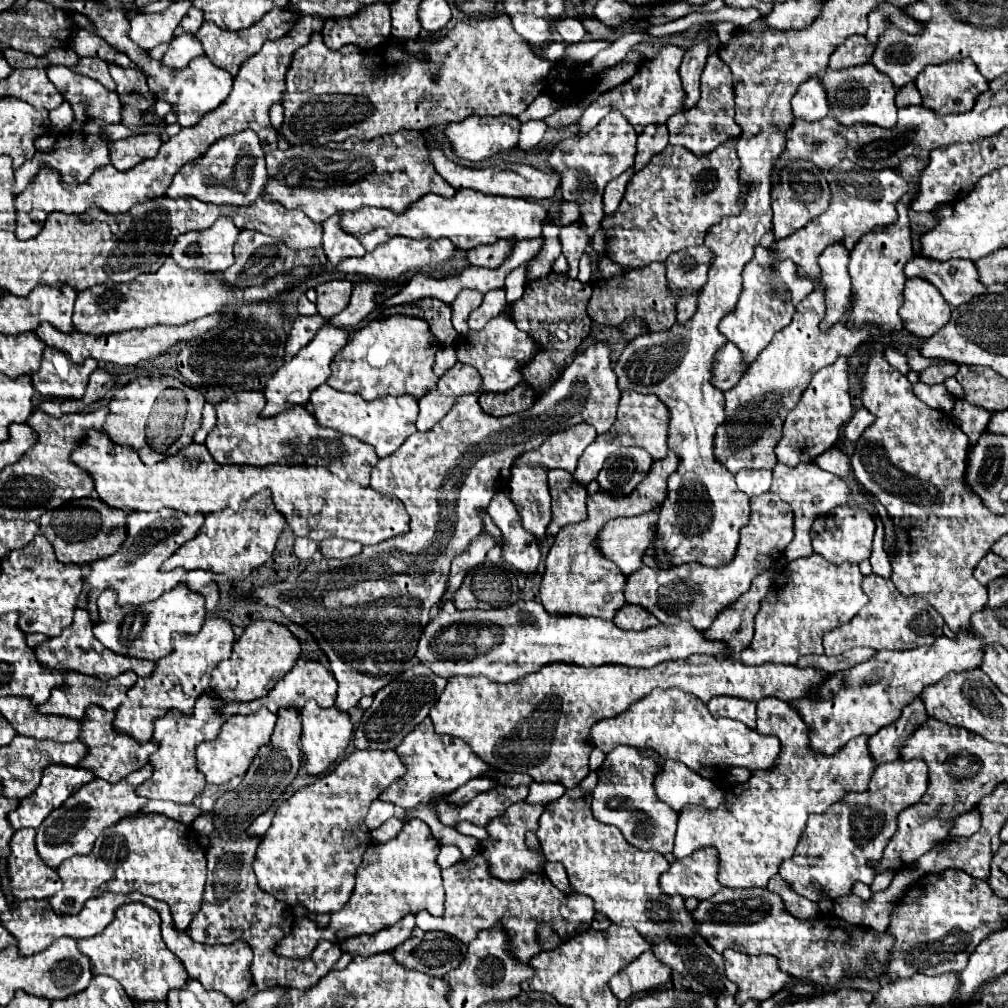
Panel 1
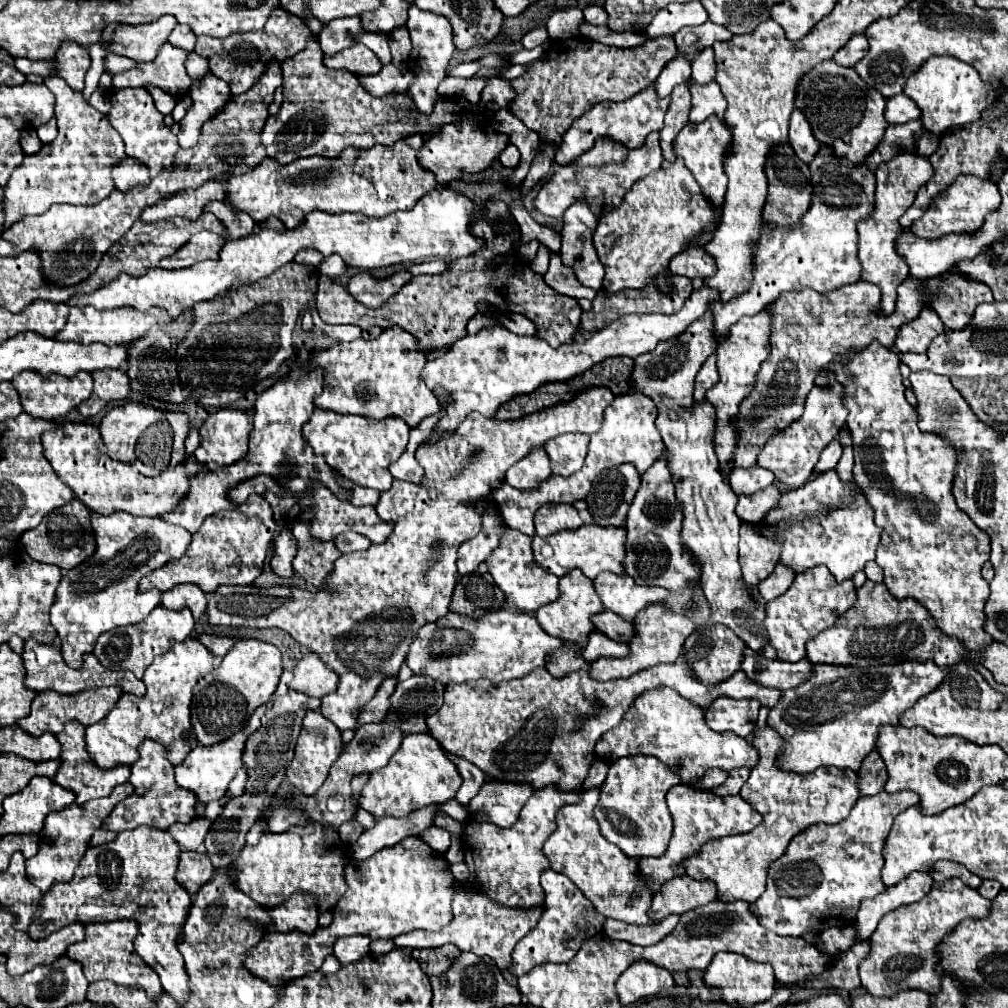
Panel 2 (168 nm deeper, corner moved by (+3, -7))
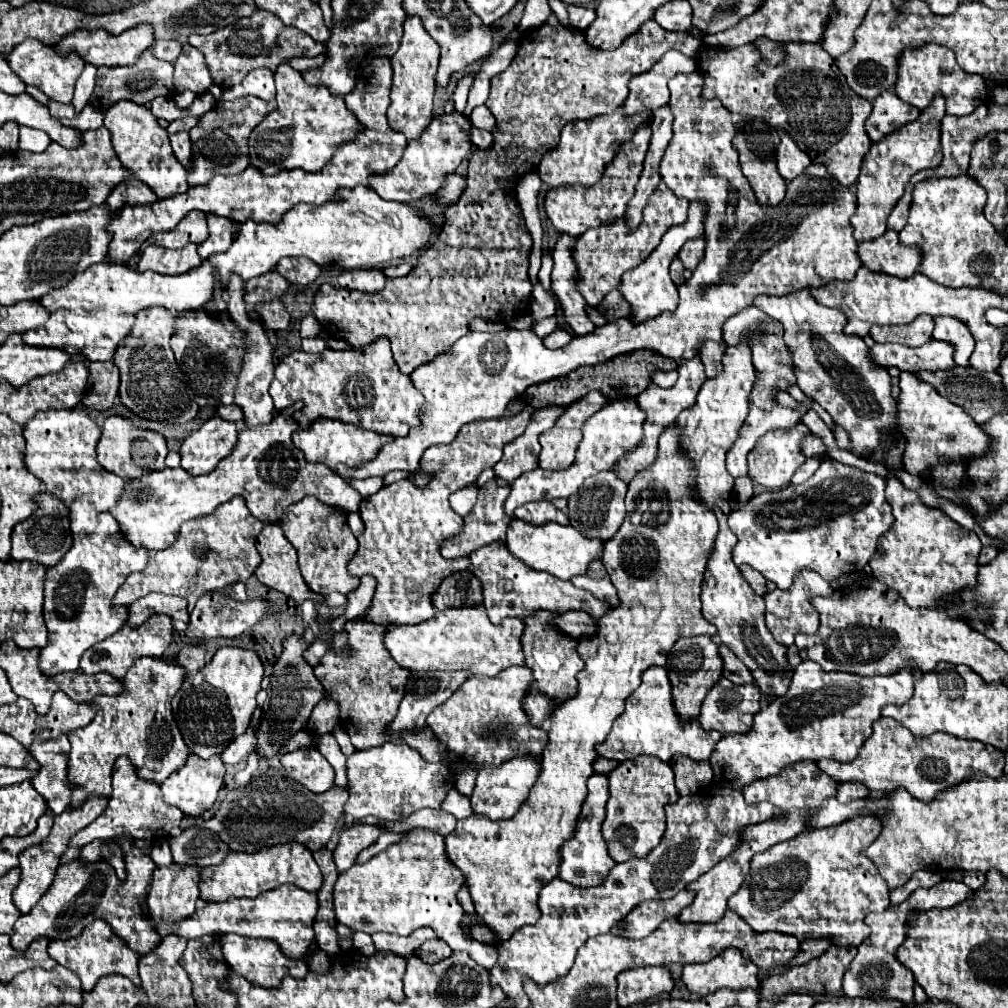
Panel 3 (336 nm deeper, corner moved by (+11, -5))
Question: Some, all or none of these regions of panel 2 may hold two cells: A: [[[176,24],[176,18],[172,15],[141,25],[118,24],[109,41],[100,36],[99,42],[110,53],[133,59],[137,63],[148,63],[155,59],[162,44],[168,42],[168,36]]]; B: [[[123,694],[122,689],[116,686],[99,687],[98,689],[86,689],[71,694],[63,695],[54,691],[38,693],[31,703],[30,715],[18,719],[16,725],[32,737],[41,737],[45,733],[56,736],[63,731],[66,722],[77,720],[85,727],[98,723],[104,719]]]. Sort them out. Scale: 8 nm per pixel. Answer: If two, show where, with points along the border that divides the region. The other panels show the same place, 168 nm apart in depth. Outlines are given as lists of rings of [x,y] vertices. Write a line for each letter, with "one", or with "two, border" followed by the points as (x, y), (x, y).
A: one
B: one

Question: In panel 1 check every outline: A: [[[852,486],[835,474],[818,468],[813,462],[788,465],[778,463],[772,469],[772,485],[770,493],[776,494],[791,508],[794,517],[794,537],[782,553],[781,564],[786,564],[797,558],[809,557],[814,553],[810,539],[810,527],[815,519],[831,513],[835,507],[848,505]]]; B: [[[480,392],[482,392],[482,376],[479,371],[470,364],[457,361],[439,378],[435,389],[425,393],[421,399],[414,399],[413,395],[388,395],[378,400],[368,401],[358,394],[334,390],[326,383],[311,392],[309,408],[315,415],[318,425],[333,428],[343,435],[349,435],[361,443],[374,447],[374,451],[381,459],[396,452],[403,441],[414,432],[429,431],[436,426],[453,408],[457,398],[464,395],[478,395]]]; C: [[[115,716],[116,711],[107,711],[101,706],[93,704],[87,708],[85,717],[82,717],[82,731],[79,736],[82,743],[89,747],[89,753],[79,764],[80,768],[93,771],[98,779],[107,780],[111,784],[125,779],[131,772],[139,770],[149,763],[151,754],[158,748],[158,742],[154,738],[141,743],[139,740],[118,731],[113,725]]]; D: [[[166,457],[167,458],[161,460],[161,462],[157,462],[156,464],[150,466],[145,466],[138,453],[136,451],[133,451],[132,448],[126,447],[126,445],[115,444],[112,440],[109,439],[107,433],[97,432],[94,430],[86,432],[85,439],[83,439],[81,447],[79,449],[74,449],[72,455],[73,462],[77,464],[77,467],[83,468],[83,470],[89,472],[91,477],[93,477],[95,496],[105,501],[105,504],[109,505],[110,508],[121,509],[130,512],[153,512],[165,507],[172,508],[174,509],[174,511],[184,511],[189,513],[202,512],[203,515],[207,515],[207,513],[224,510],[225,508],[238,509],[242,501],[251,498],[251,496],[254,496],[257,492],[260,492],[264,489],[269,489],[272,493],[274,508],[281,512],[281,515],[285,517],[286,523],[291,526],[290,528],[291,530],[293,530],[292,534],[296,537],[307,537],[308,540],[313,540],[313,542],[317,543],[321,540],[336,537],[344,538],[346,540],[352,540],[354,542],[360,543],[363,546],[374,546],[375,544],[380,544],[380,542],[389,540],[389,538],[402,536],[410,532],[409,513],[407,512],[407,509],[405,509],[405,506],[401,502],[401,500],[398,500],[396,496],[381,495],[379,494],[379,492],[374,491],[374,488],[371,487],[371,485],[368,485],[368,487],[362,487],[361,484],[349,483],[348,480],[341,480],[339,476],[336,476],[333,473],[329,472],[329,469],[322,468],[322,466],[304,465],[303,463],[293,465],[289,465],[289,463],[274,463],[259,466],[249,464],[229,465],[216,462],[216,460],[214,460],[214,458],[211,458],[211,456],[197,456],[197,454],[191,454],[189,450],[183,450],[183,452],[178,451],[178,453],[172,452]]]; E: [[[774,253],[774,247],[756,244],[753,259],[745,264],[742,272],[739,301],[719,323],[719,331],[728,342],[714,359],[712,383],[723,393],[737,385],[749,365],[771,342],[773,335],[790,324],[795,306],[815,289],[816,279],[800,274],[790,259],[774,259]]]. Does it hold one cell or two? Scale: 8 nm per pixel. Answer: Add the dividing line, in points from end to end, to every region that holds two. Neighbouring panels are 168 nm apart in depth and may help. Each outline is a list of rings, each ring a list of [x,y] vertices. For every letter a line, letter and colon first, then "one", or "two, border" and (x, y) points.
A: one
B: two, border (418, 399), (418, 412), (415, 421), (415, 427), (418, 430)
C: one
D: one
E: two, border (728, 342), (731, 341), (740, 349), (743, 359), (748, 365)

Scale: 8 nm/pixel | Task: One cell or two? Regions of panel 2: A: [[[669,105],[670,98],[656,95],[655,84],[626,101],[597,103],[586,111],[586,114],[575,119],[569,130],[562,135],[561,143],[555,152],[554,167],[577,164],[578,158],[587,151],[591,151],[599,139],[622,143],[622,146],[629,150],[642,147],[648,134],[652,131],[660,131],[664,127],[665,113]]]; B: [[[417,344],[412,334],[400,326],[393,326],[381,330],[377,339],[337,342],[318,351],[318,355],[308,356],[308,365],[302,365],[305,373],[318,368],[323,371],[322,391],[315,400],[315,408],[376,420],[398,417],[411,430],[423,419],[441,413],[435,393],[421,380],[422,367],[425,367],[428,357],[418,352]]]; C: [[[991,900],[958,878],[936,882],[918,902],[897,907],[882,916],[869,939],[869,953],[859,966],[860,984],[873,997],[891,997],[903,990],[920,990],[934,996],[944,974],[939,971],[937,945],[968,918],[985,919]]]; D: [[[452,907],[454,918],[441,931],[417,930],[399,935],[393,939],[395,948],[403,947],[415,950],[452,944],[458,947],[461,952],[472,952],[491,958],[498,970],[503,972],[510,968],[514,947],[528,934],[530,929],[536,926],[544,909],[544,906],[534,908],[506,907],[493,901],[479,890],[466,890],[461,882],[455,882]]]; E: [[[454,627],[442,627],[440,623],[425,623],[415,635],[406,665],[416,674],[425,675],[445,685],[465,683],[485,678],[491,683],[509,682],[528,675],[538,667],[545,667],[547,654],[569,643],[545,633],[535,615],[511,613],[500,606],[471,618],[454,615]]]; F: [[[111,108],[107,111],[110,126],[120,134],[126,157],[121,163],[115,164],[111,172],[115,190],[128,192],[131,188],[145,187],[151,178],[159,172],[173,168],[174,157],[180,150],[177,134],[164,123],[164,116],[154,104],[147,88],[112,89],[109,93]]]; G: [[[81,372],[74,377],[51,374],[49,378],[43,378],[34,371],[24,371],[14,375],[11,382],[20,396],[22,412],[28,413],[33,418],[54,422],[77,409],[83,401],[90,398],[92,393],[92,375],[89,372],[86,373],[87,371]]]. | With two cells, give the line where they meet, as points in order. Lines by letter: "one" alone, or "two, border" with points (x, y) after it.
A: one
B: one
C: one
D: one
E: one
F: two, border (126, 156), (131, 156), (141, 162), (147, 168), (148, 174), (151, 177)
G: one

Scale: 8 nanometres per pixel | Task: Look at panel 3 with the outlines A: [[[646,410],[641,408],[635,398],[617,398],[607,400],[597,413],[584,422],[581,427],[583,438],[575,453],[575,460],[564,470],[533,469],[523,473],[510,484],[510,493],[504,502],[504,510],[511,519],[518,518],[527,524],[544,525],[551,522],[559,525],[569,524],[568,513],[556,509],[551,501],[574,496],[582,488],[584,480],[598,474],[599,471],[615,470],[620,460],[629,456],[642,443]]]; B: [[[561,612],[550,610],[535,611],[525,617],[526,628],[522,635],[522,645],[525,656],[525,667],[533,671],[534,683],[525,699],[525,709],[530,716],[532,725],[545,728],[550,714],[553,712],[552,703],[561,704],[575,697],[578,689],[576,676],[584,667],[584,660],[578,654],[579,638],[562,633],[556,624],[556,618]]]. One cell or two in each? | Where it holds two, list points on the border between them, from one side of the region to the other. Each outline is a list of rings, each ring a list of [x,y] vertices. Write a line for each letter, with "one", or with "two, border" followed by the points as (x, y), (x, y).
A: two, border (550, 502), (538, 500), (521, 504), (514, 510), (515, 517)
B: one

